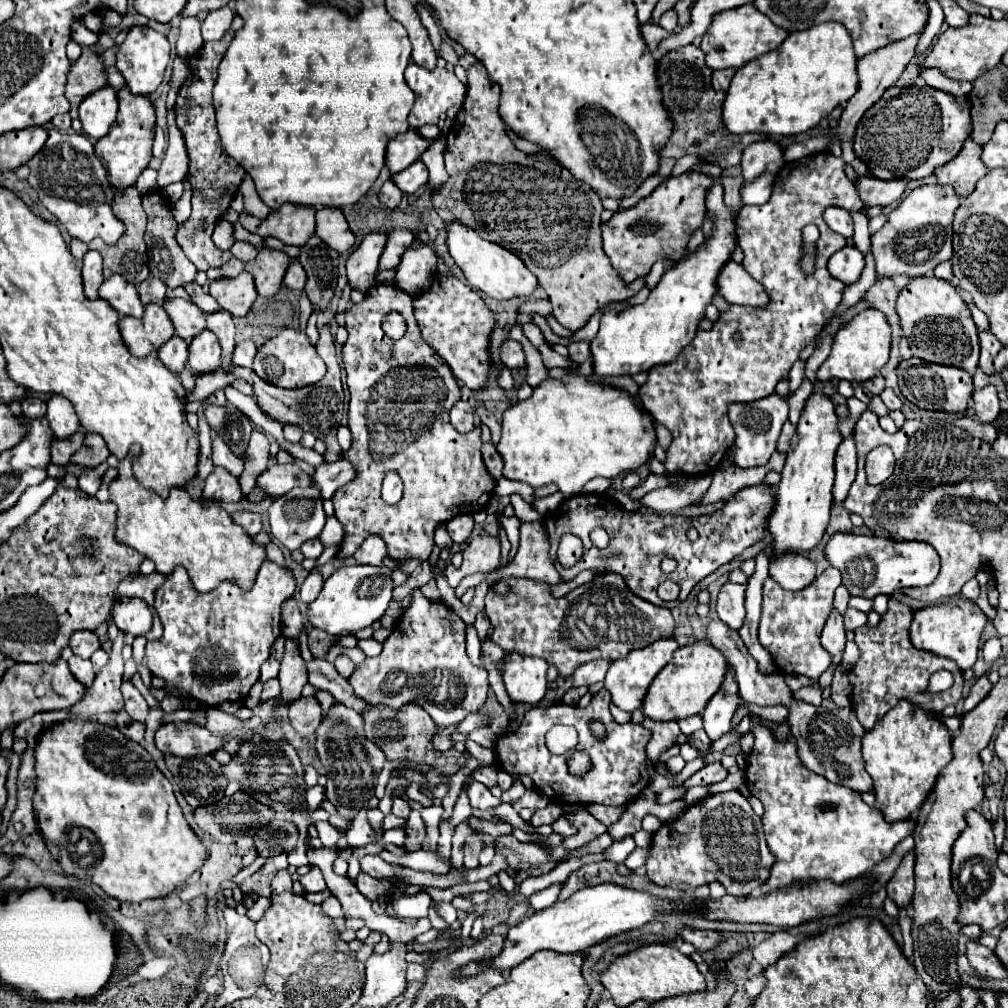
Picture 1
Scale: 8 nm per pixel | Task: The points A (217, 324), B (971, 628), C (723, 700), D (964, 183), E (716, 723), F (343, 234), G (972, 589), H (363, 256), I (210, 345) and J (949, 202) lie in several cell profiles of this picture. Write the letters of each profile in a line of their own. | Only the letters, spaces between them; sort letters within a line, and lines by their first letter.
A
B
C E
D
F
G
H
I
J

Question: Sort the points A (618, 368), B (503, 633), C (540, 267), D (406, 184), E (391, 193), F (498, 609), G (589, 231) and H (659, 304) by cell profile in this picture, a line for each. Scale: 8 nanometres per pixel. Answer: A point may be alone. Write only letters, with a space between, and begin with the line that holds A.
A H
B F
C G
D
E

